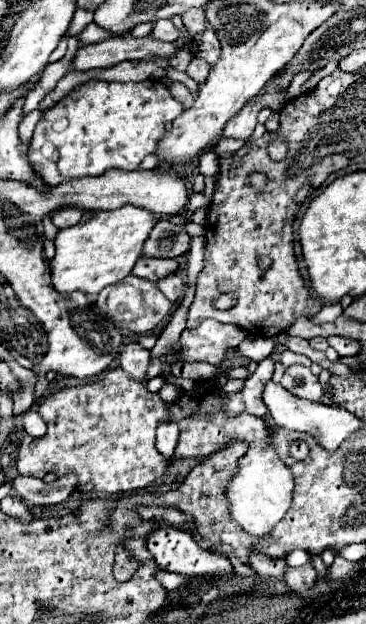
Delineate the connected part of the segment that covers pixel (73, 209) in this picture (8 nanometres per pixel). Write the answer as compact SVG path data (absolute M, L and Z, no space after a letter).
M62 206L58 210L54 210L52 214L52 222L56 224L56 228L68 228L78 224L78 220L84 216L84 210L78 206Z

